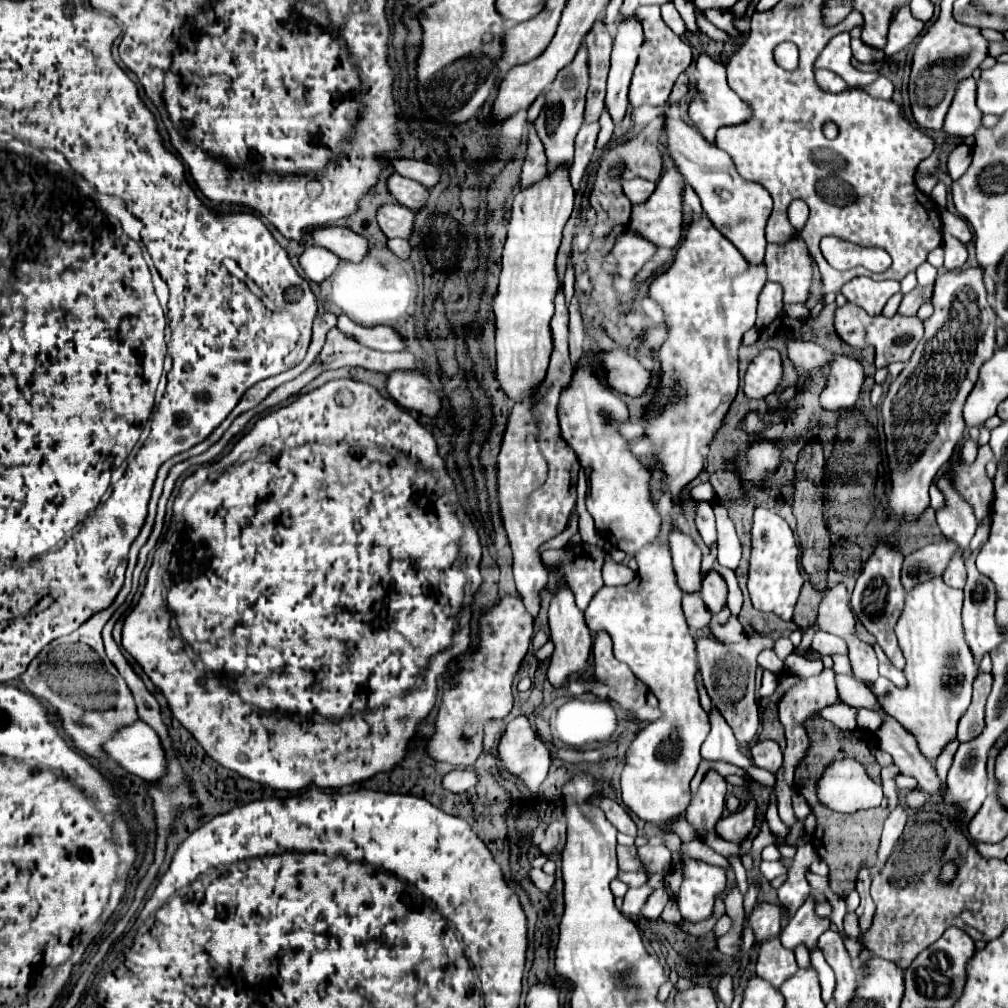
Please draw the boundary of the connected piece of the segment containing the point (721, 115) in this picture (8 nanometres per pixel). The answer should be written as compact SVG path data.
M706 52L700 54L698 60L696 60L696 68L698 68L698 82L696 82L696 98L690 102L690 108L688 108L688 114L690 114L690 120L694 122L694 126L702 132L702 136L706 136L706 140L714 142L714 136L716 136L716 130L720 126L734 126L734 124L744 124L746 120L752 118L752 110L750 106L740 100L732 88L726 84L726 66L716 62L714 58L710 58Z

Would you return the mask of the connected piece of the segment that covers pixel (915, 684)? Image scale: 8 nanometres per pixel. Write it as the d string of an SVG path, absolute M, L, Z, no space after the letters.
M942 578L918 584L906 596L904 612L896 624L896 636L906 656L908 686L902 690L878 678L874 684L866 684L882 702L886 714L896 718L910 734L916 736L922 754L936 760L946 742L956 738L956 724L970 706L972 682L976 678L976 666L962 636L962 590L954 590L944 584Z

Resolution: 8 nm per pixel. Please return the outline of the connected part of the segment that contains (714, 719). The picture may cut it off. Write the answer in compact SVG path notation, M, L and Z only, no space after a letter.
M716 710L710 714L710 724L712 730L702 744L702 758L704 760L724 760L724 762L734 762L734 756L738 756L738 742L734 734L730 732L730 726L718 716Z

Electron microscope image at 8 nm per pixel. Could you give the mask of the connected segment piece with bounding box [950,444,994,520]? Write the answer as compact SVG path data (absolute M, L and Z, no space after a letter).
M987 444L978 450L974 464L954 464L952 472L952 488L972 506L974 516L982 520L990 514L990 506L994 502L994 482L986 474L986 464L993 458L993 452Z

